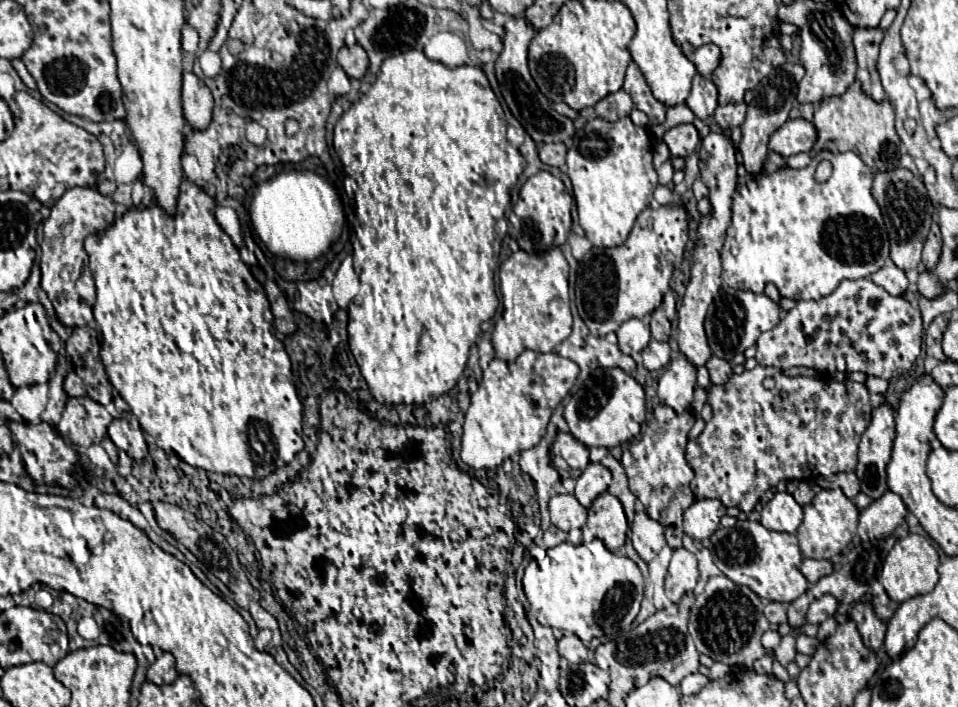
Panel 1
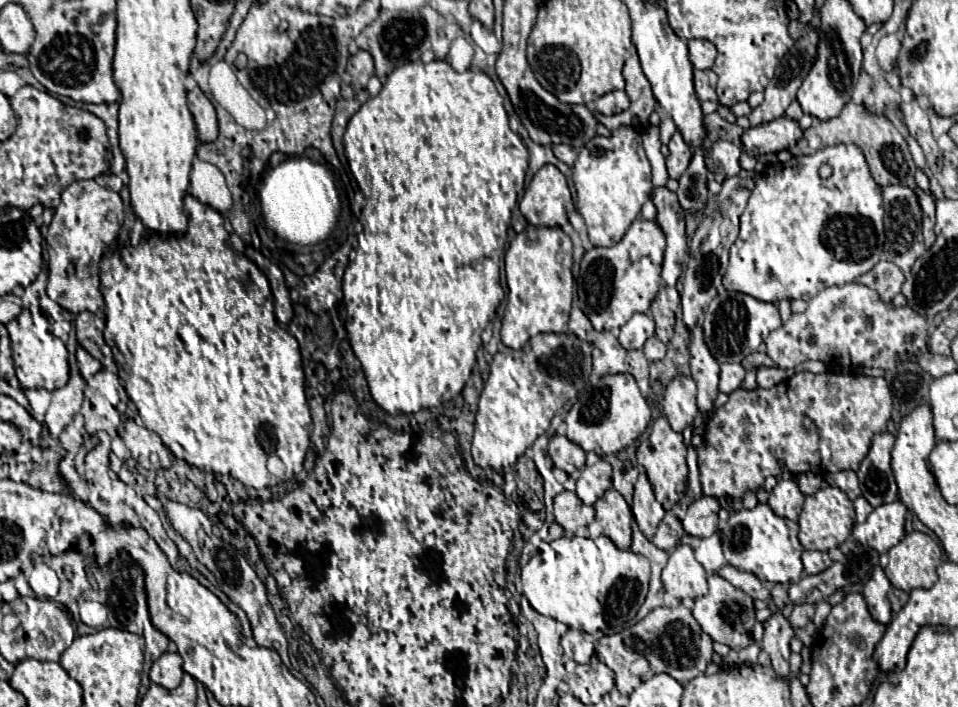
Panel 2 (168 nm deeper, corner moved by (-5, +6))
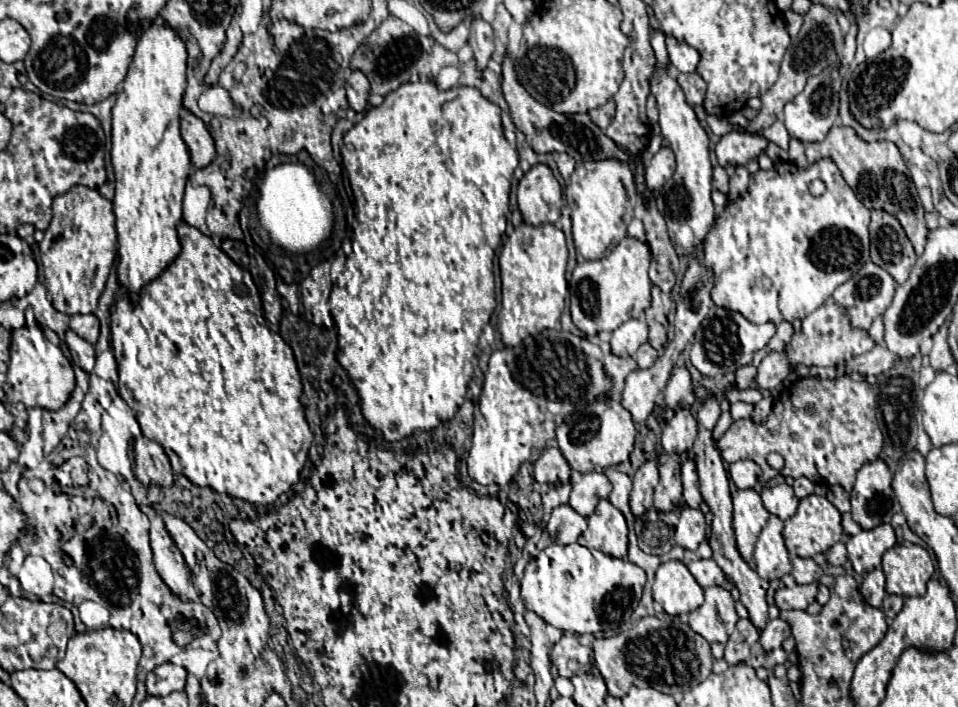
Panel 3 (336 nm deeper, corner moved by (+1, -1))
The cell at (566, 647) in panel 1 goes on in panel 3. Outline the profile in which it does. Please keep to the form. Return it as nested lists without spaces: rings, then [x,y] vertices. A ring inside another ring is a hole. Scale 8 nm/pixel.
[[[565,633],[565,637],[553,647],[551,661],[555,663],[559,675],[573,677],[579,673],[587,673],[591,667],[591,647],[583,647],[577,641],[577,635]]]

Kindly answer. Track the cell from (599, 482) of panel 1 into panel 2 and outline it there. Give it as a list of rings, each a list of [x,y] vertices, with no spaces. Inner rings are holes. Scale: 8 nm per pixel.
[[[599,460],[597,464],[581,470],[581,476],[577,480],[577,496],[583,500],[583,504],[593,506],[597,498],[601,498],[611,486],[611,464]]]

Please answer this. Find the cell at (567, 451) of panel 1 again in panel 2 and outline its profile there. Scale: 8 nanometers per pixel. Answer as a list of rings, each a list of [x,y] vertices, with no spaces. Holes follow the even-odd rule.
[[[555,434],[549,442],[547,452],[557,468],[571,468],[573,466],[573,468],[581,470],[585,466],[585,452],[565,436]]]

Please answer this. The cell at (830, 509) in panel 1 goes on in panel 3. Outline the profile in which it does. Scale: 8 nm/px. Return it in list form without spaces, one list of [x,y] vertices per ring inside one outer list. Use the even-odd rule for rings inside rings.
[[[809,495],[799,501],[797,513],[785,521],[785,545],[791,555],[799,557],[815,557],[817,553],[825,553],[835,543],[843,541],[843,527],[841,527],[841,513],[829,503],[827,497]]]

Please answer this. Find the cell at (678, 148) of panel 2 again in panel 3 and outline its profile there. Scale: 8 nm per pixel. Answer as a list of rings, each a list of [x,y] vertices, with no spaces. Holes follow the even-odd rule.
[[[663,147],[647,165],[647,173],[645,173],[647,187],[651,191],[659,191],[663,183],[671,179],[673,173],[675,173],[675,155],[669,147]]]

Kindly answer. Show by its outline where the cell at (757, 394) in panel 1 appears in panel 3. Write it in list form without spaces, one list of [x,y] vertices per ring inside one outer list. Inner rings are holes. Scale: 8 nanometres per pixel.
[[[847,375],[841,379],[799,379],[779,395],[765,423],[755,423],[751,417],[733,421],[717,441],[717,449],[729,465],[743,459],[755,461],[761,467],[761,483],[777,475],[767,465],[767,455],[777,451],[785,459],[785,467],[779,471],[783,477],[807,477],[813,483],[841,485],[851,491],[861,465],[877,459],[883,449],[883,433],[875,409],[877,393],[867,381],[853,381]]]

